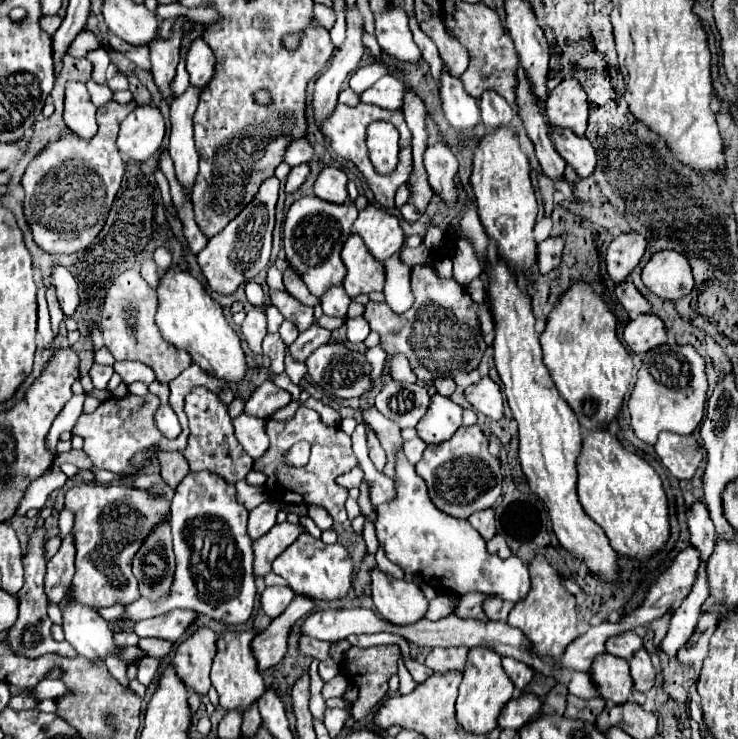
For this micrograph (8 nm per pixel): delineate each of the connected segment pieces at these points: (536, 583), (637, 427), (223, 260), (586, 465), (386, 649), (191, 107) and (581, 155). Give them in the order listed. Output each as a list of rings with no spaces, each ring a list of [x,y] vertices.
[[[542,554],[532,558],[532,562],[528,564],[528,570],[530,570],[530,580],[532,580],[530,592],[520,602],[514,604],[508,616],[508,624],[522,628],[522,632],[530,638],[534,652],[538,656],[562,656],[566,646],[578,636],[576,598],[562,584],[564,582],[562,574]]]
[[[658,346],[642,356],[636,386],[628,400],[630,424],[634,434],[646,442],[656,444],[662,430],[688,436],[704,418],[706,406],[706,362],[692,346]]]
[[[268,178],[256,198],[198,254],[198,264],[208,280],[208,286],[220,294],[232,294],[238,286],[252,280],[262,268],[268,266],[272,250],[272,230],[274,230],[274,208],[278,200],[276,178]]]
[[[600,426],[582,434],[576,470],[580,504],[606,532],[610,546],[618,554],[644,560],[664,548],[664,542],[670,536],[668,502],[660,476],[644,458],[628,452],[608,428]]]
[[[386,644],[386,646],[372,646],[372,648],[350,648],[344,654],[342,662],[338,662],[338,668],[342,668],[346,678],[358,688],[358,700],[352,704],[354,720],[362,720],[386,698],[388,680],[398,672],[398,658],[400,658],[400,648],[396,644]]]
[[[192,86],[180,94],[170,106],[172,134],[170,134],[170,156],[176,166],[178,180],[186,186],[186,192],[192,190],[194,178],[198,174],[198,154],[192,138],[192,116],[198,106],[198,90]]]
[[[550,126],[550,132],[554,138],[554,146],[566,160],[566,164],[574,168],[580,178],[588,178],[596,168],[596,150],[592,148],[592,144],[586,138],[570,134],[570,130],[554,130]]]

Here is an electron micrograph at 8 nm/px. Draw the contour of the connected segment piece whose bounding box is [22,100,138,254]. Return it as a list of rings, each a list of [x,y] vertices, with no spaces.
[[[110,100],[96,112],[98,132],[90,140],[78,138],[74,132],[66,130],[56,142],[48,142],[46,148],[28,164],[22,186],[26,192],[24,212],[30,218],[30,230],[34,242],[52,254],[72,254],[78,252],[98,236],[102,222],[114,202],[114,196],[120,188],[126,162],[116,148],[116,134],[120,122],[136,108],[132,100],[120,104]]]

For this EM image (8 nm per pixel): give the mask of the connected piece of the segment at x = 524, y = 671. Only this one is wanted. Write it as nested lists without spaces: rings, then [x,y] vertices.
[[[502,658],[502,666],[518,690],[524,690],[534,676],[534,670],[528,664],[514,658]]]

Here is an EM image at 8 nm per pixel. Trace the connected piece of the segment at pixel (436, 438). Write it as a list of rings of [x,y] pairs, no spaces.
[[[434,394],[416,430],[426,444],[440,444],[444,440],[450,440],[460,426],[462,426],[462,408],[448,396]]]

